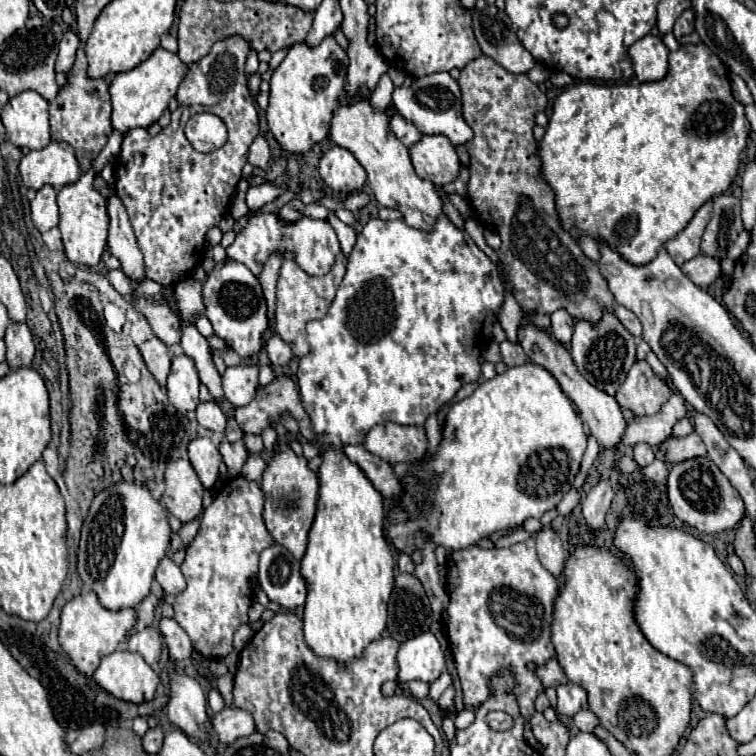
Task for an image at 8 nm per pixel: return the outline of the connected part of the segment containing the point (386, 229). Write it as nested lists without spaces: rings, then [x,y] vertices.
[[[441,215],[433,227],[433,231],[425,233],[419,229],[409,227],[403,219],[397,221],[381,221],[381,219],[369,219],[363,225],[363,231],[357,235],[357,243],[349,255],[347,273],[337,289],[337,295],[323,319],[309,321],[307,323],[307,341],[311,345],[309,355],[305,355],[299,361],[297,369],[297,385],[303,409],[307,411],[311,419],[311,427],[315,433],[315,439],[323,445],[359,445],[363,443],[363,437],[369,429],[375,425],[383,425],[387,421],[399,423],[399,425],[423,425],[431,413],[435,413],[441,405],[449,403],[455,393],[471,381],[477,381],[481,375],[481,369],[477,369],[477,349],[479,353],[487,349],[491,341],[493,321],[497,319],[503,305],[503,285],[499,281],[497,267],[491,263],[491,259],[475,245],[475,241],[467,235],[467,231],[457,229],[447,215]]]

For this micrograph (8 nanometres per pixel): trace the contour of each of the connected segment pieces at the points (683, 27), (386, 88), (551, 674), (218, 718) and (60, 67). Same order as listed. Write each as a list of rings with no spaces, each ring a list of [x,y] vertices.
[[[687,9],[687,11],[683,11],[683,15],[675,21],[675,29],[673,29],[673,35],[677,37],[677,39],[681,39],[683,35],[689,35],[689,33],[693,33],[695,31],[695,25],[693,25],[693,21],[695,21],[695,13],[693,13],[693,9]]]
[[[384,74],[381,79],[379,79],[379,85],[377,89],[373,91],[369,103],[375,111],[387,111],[391,107],[391,91],[393,91],[393,83],[387,74]]]
[[[553,657],[549,659],[541,669],[539,669],[539,679],[543,683],[543,687],[557,687],[557,685],[563,685],[567,683],[567,675],[565,671],[561,669],[559,661]]]
[[[227,707],[215,713],[215,717],[211,719],[211,727],[219,743],[231,745],[235,739],[251,735],[251,731],[255,731],[255,721],[251,719],[251,715],[247,715],[247,711],[237,707]]]
[[[67,29],[67,31],[63,33],[61,45],[59,45],[59,55],[57,55],[57,61],[55,61],[55,71],[67,73],[67,71],[73,67],[77,47],[79,47],[79,37],[75,35],[75,31]]]

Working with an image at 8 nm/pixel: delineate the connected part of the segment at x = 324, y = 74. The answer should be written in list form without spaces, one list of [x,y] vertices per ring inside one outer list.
[[[333,35],[325,37],[317,47],[309,47],[303,41],[287,49],[285,59],[273,71],[271,97],[267,107],[269,129],[285,151],[305,153],[329,135],[333,111],[337,107],[339,97],[343,95],[347,67],[349,57],[345,49],[339,47]]]

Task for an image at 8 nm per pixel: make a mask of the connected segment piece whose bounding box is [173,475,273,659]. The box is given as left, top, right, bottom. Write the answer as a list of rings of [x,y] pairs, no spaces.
[[[233,477],[225,483],[221,493],[213,499],[213,503],[205,509],[201,527],[195,539],[187,547],[187,557],[181,565],[181,571],[187,579],[185,591],[181,591],[173,603],[175,621],[185,629],[189,639],[193,641],[195,651],[209,659],[223,659],[233,651],[233,633],[239,625],[247,623],[247,611],[251,605],[251,577],[257,575],[257,563],[263,549],[273,543],[265,523],[263,523],[263,491],[255,481],[245,477]]]

